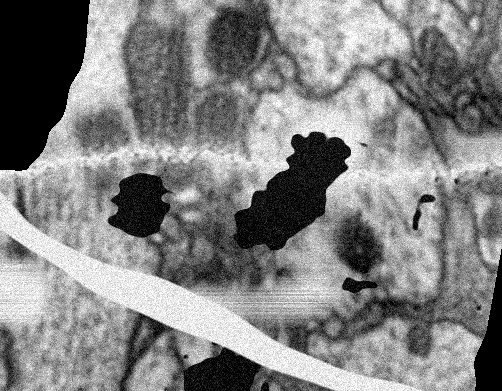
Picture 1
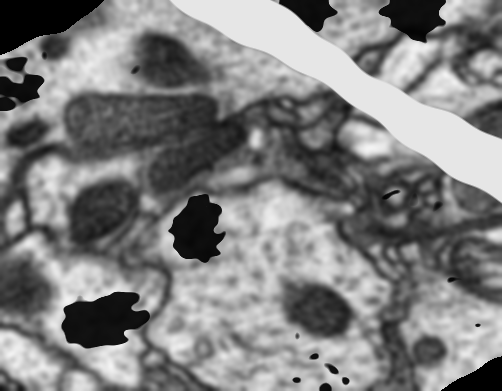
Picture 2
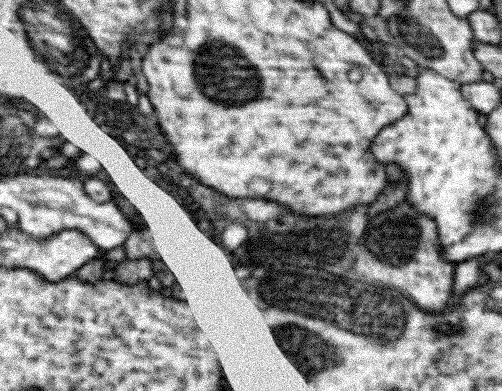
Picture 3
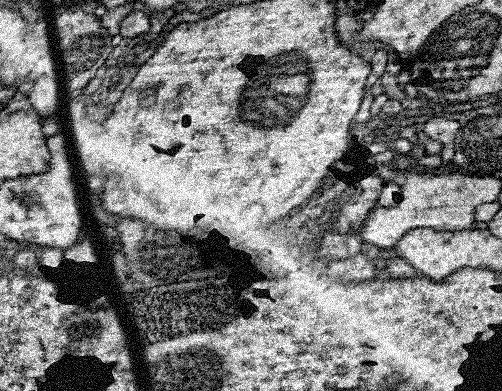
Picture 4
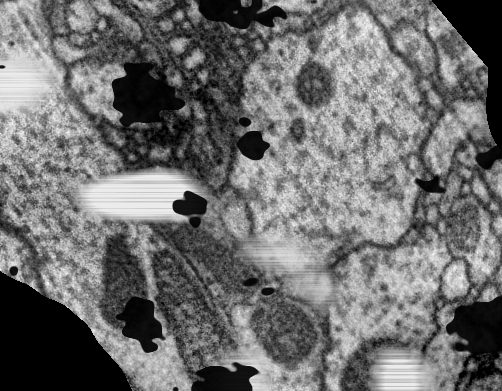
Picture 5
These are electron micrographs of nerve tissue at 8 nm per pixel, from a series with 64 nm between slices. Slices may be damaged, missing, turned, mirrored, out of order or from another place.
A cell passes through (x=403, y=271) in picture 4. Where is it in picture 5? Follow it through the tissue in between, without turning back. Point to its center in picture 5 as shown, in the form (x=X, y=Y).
(x=117, y=137)

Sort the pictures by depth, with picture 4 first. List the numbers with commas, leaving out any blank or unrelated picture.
4, 3, 2, 1, 5

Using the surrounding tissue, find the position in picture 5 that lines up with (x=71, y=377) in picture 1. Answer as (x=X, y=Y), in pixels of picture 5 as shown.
(x=30, y=131)

